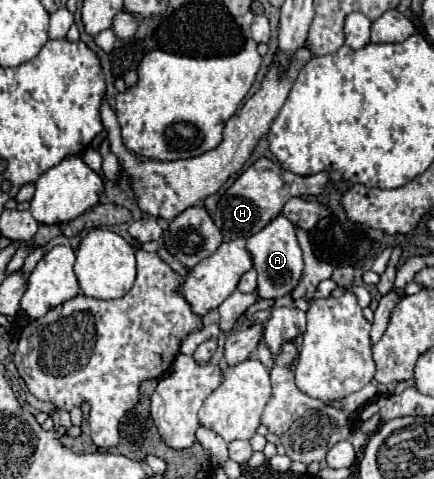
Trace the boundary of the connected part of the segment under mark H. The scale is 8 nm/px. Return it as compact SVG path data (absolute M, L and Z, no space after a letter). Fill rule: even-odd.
M259 158L255 164L251 164L237 180L235 184L221 196L213 222L223 232L223 240L235 240L235 238L249 238L257 230L265 228L285 206L285 202L293 196L301 194L321 194L325 182L329 180L327 171L319 172L315 176L297 176L293 172L283 170L275 162L267 158Z

